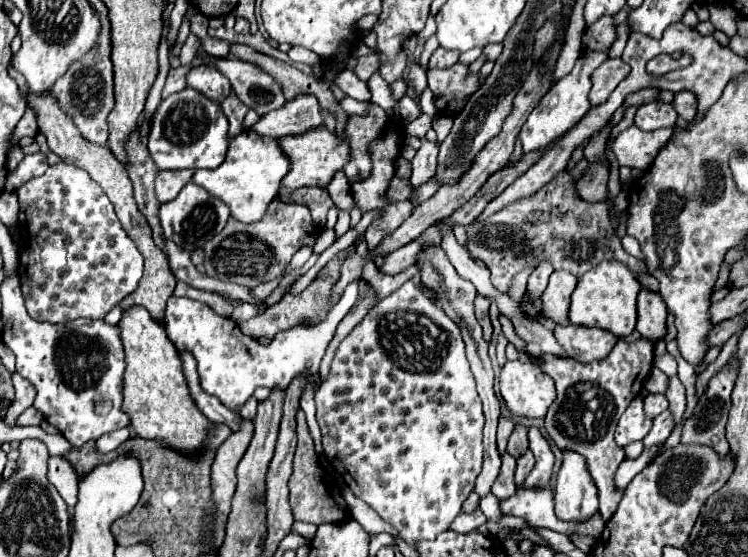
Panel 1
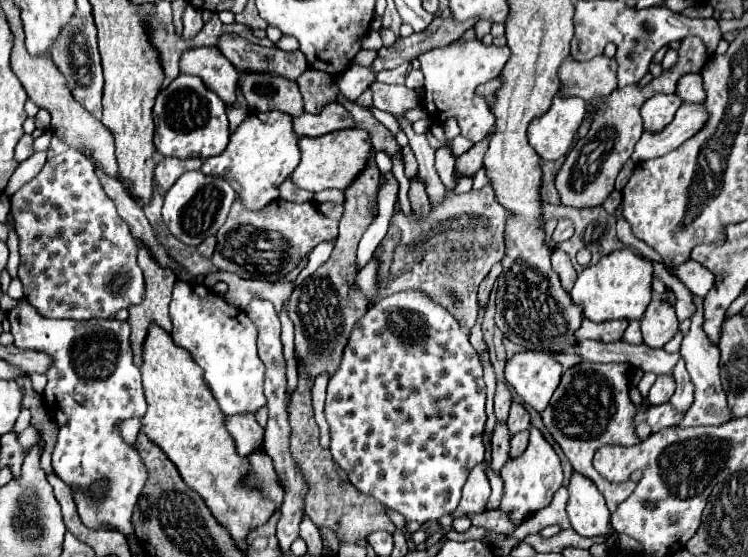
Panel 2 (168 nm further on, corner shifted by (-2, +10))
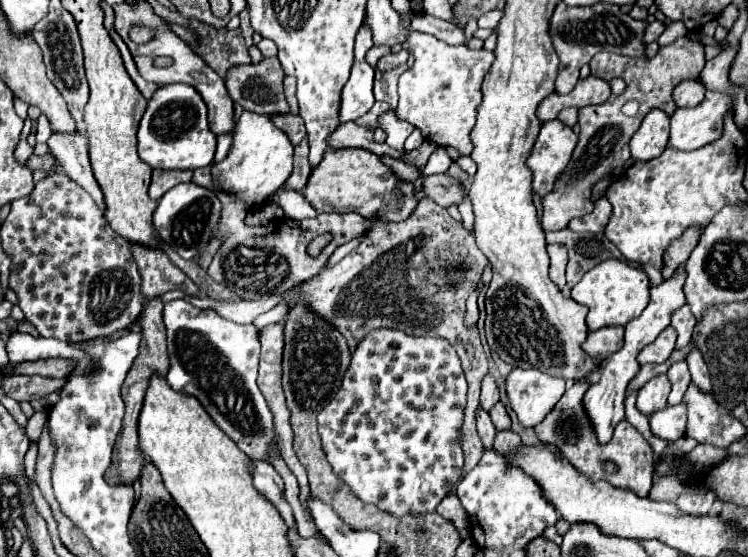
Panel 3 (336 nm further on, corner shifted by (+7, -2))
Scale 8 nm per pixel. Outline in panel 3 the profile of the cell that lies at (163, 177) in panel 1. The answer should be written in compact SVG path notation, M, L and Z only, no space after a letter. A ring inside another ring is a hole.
M154 170L150 184L150 198L160 200L176 184L190 180L192 180L192 170Z

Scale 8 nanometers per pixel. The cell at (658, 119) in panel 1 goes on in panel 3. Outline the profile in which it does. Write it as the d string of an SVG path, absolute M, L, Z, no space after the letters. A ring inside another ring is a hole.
M652 110L644 120L638 132L630 140L630 152L634 160L654 160L668 146L670 126L668 116L662 110Z

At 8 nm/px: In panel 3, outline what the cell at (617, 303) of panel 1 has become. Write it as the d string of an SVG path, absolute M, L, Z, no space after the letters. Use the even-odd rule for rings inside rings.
M610 258L600 262L572 288L572 298L578 304L588 306L586 324L594 332L604 326L626 326L638 312L642 312L650 300L650 280L642 268L634 268L622 260Z

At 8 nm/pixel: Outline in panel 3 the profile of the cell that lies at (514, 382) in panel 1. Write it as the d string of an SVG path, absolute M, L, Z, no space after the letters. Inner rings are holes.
M514 368L506 378L506 392L518 420L534 428L554 410L554 404L566 392L566 382L538 370Z

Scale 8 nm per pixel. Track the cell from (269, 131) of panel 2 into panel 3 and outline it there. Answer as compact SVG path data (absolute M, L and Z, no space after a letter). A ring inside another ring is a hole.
M244 112L236 122L234 144L230 148L228 158L212 166L216 188L236 194L246 202L248 208L260 206L288 180L292 172L292 152L294 146L290 144L288 136L280 128L276 128L268 116Z

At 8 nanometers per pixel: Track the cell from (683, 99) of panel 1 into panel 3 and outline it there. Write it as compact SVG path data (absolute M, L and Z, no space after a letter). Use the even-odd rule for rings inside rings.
M684 80L674 88L674 102L678 108L686 106L686 108L694 108L702 98L704 98L706 88L702 86L700 80Z

